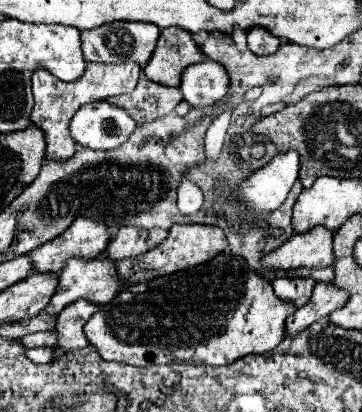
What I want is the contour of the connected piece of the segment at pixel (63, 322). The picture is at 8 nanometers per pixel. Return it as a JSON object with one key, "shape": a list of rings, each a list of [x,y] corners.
{"shape":[[[77,300],[59,312],[57,334],[59,334],[59,346],[65,352],[81,350],[89,344],[83,332],[83,326],[99,310],[101,310],[99,304],[87,304],[85,300]]]}

